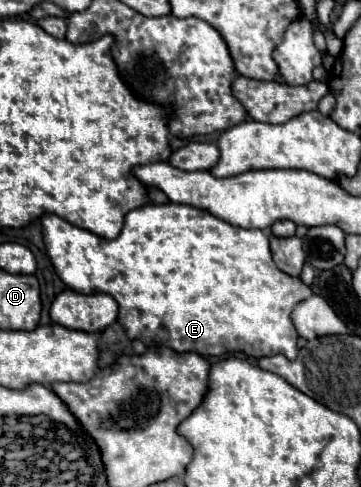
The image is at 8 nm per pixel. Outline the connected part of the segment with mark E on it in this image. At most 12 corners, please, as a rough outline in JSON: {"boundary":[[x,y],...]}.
{"boundary":[[144,204],[114,240],[44,214],[60,280],[130,340],[296,358],[312,290],[262,230]]}

